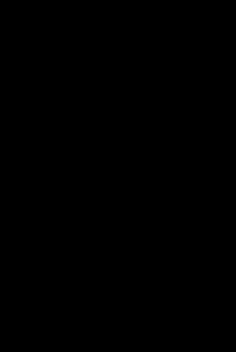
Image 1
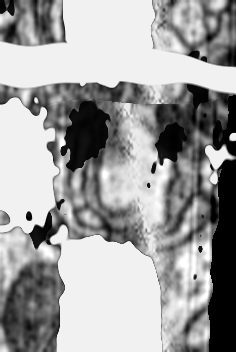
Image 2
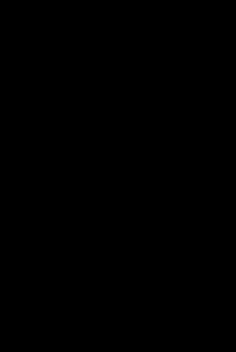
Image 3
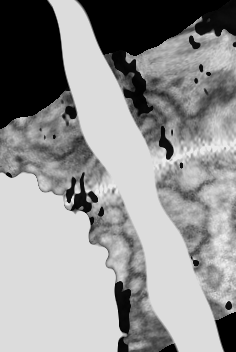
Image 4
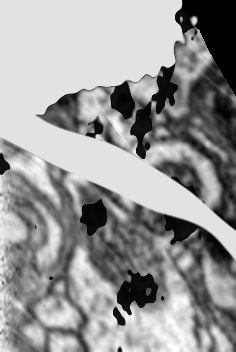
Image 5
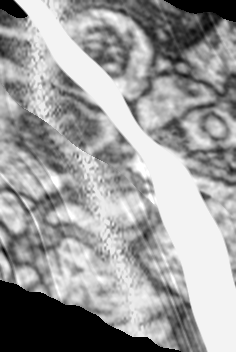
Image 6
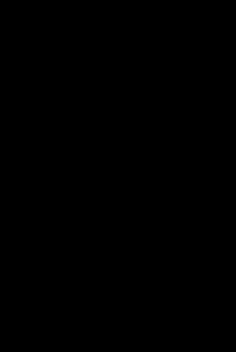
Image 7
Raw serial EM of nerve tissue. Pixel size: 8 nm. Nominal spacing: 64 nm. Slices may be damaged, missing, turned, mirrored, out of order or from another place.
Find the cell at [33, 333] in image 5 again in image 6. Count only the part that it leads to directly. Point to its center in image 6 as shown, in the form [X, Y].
[3, 235]

